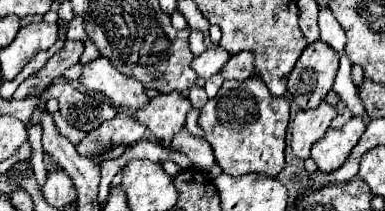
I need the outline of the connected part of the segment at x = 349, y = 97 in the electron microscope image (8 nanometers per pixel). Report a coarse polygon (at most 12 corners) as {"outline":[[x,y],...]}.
{"outline":[[341,67],[333,91],[341,95],[353,115],[369,117],[351,81],[351,67]]}

